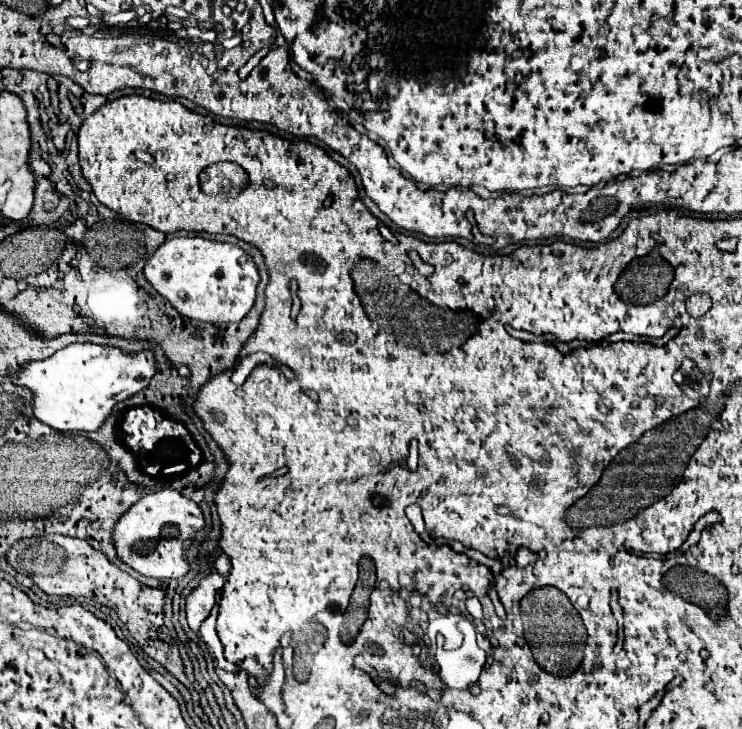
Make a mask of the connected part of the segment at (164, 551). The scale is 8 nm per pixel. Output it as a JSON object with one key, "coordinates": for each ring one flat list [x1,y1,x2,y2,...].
{"coordinates":[[165,488,155,494,143,496,133,504,123,518,115,524,113,540,117,554,123,562,133,566,137,572,153,578,183,578,191,568,185,558,185,542,205,528,205,516,193,500,183,496,179,490]]}

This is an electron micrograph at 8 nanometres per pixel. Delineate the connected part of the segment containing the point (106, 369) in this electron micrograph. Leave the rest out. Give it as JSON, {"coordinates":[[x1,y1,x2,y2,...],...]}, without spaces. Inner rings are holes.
{"coordinates":[[69,344,51,358,29,362,19,372,17,384,33,390,33,414,41,422,59,432,99,430,113,414,113,408,147,388,157,372,153,350,129,354,115,346,101,344]]}

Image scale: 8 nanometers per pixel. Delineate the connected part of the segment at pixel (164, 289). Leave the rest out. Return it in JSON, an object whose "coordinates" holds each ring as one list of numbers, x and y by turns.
{"coordinates":[[201,236,171,238,147,262,145,278,183,316,201,322,241,322,255,304,259,272,253,258,239,246]]}

